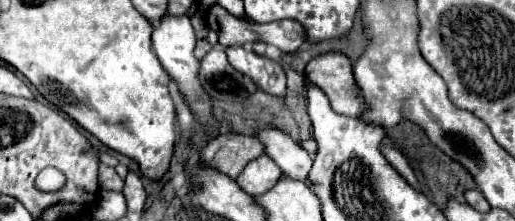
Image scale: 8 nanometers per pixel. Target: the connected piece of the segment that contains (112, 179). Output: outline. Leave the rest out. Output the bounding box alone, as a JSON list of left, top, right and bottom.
[99,164,123,190]

